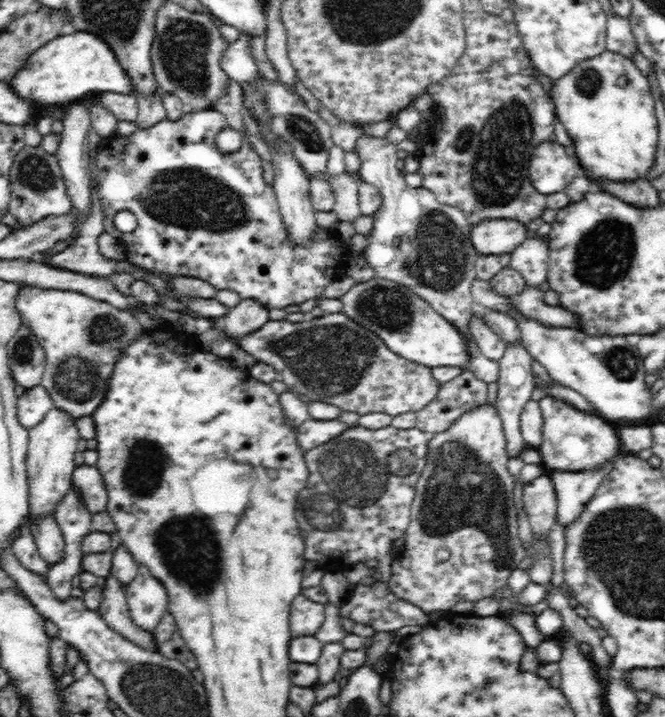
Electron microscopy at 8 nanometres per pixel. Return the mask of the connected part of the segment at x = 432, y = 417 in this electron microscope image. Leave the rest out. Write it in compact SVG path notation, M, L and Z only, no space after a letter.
M462 369L460 376L456 376L454 380L440 383L436 398L417 412L415 427L431 435L438 434L448 430L448 426L454 424L466 410L472 410L474 406L480 406L486 400L488 400L488 385L478 380L469 370Z

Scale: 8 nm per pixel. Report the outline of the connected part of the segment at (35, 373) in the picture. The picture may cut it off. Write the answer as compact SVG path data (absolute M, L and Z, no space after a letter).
M23 322L7 344L7 356L11 375L18 386L30 390L41 384L47 363L45 352L36 335Z

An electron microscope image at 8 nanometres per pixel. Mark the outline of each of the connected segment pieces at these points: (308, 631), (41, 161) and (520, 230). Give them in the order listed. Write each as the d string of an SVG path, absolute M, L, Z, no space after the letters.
M300 594L291 605L289 627L292 636L315 636L316 630L324 622L325 606L306 599Z
M38 144L24 148L14 156L10 168L11 199L7 213L15 218L12 230L30 226L46 216L60 216L68 214L73 204L68 196L66 185L62 176L62 169L56 155L49 154Z
M496 218L471 225L470 238L480 254L510 253L531 233L517 220Z

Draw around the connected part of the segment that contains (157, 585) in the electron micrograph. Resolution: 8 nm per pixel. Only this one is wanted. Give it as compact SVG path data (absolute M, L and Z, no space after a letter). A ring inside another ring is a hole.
M138 565L138 574L125 586L130 618L136 626L153 632L169 611L167 590L146 565Z

